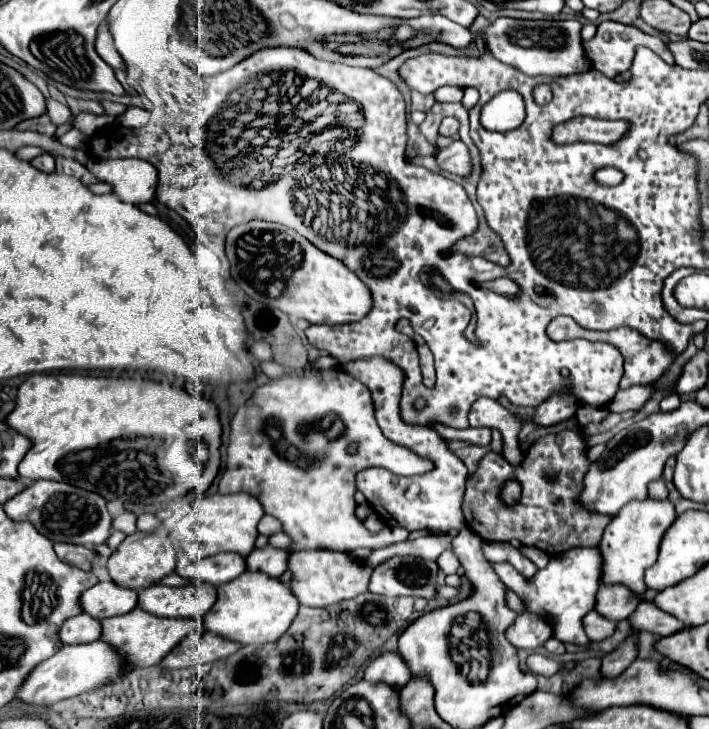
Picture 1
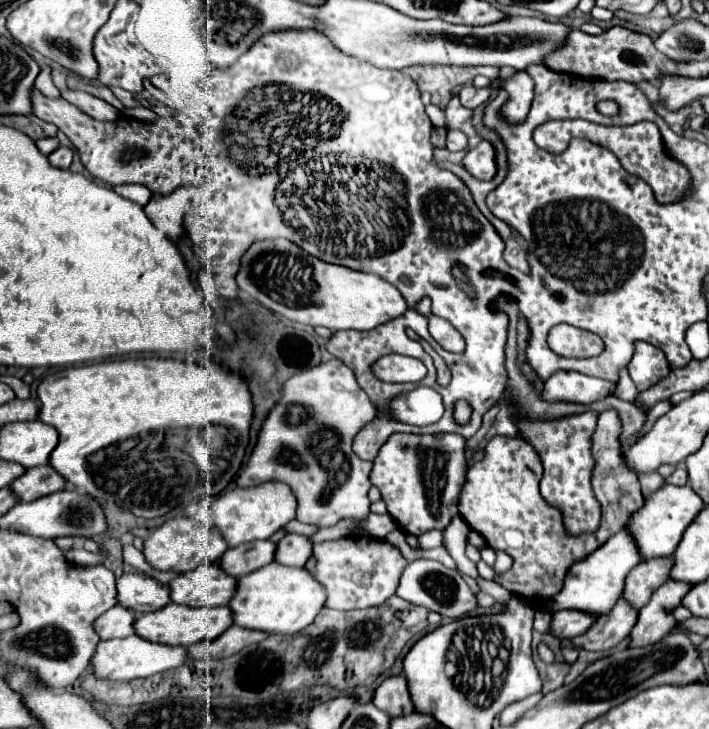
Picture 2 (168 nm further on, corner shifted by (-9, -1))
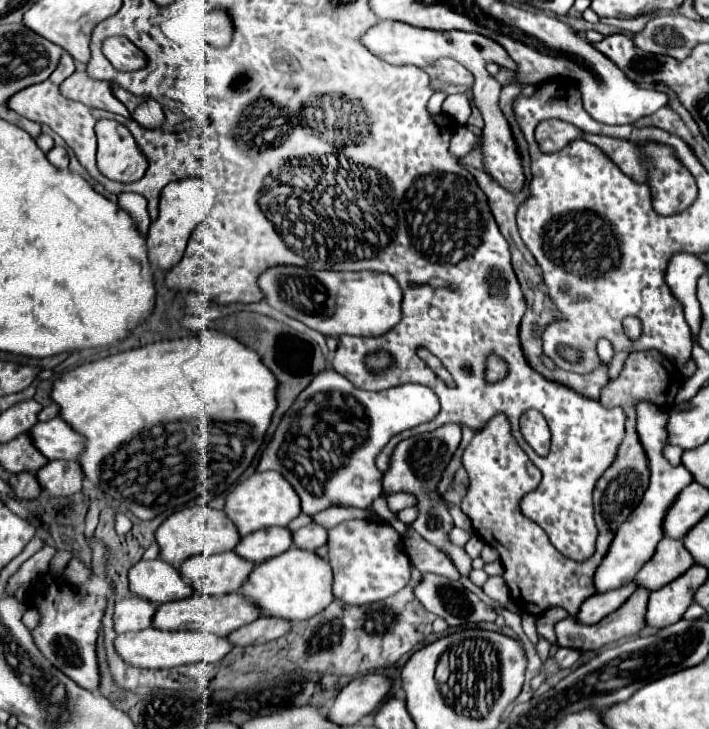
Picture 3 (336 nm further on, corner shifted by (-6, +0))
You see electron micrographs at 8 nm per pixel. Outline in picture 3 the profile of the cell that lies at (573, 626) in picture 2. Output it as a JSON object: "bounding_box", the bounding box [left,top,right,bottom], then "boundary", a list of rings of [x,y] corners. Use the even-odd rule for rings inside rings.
{"bounding_box":[575,582,637,624],"boundary":[[[629,582],[627,586],[621,586],[621,590],[611,590],[609,594],[593,594],[583,602],[581,612],[575,618],[583,624],[595,624],[607,614],[615,612],[635,590],[637,582]]]}

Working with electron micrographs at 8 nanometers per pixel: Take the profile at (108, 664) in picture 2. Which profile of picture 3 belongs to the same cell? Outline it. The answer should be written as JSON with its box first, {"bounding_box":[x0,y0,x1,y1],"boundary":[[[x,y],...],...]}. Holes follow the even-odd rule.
{"bounding_box":[115,628,233,668],"boundary":[[[157,628],[119,634],[115,640],[115,648],[127,664],[133,664],[139,668],[173,668],[181,664],[193,664],[193,662],[219,662],[233,650],[229,638],[223,638],[211,632],[197,632],[197,630],[169,632],[169,630],[157,630]]]}

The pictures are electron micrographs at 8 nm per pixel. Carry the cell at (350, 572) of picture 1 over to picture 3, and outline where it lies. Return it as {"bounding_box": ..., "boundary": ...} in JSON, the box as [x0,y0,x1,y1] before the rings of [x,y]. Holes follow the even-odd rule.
{"bounding_box":[329,520,411,604],"boundary":[[[347,520],[329,530],[329,562],[335,584],[333,594],[347,604],[369,604],[397,594],[411,580],[411,562],[399,532],[387,522]]]}

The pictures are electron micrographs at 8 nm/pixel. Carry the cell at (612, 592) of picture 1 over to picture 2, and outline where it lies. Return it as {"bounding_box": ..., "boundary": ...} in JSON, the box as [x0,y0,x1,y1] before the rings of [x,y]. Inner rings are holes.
{"bounding_box":[622,559,672,609],"boundary":[[[648,559],[640,561],[626,577],[626,587],[622,599],[626,599],[634,609],[642,609],[652,593],[668,581],[672,561],[670,559]]]}

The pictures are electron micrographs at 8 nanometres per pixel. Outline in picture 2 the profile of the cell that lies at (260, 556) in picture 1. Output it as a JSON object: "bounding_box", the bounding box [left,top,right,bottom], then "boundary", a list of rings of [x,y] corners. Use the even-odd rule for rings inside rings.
{"bounding_box":[274,535,312,567],"boundary":[[[286,535],[276,543],[274,561],[286,567],[304,567],[308,557],[312,555],[312,545],[308,537],[302,535]]]}

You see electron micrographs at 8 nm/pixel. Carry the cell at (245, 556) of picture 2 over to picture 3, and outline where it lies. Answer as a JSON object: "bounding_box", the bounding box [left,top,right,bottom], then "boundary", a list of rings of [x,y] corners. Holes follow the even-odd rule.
{"bounding_box":[235,526,293,564],"boundary":[[[271,526],[271,530],[257,530],[241,538],[235,552],[253,564],[261,564],[293,546],[293,532],[289,528]]]}

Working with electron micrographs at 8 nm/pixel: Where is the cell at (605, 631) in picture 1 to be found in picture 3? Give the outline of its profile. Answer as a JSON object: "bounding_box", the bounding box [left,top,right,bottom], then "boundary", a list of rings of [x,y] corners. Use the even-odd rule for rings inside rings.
{"bounding_box":[555,588,649,650],"boundary":[[[637,588],[631,598],[613,614],[605,616],[601,622],[597,624],[579,624],[579,620],[575,620],[573,616],[567,616],[565,620],[555,624],[555,632],[557,632],[557,642],[559,646],[567,646],[573,650],[599,650],[601,646],[607,646],[609,642],[617,642],[621,638],[629,638],[639,634],[639,630],[643,630],[647,626],[645,622],[645,612],[647,612],[647,600],[649,600],[649,590],[647,588]]]}

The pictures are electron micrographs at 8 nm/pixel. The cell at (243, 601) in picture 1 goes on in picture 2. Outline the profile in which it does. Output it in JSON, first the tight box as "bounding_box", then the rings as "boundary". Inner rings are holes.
{"bounding_box":[228,563,326,635],"boundary":[[[270,563],[238,579],[236,593],[230,599],[228,607],[234,615],[234,625],[238,627],[266,631],[270,635],[272,633],[294,635],[314,621],[324,601],[326,601],[326,593],[322,585],[318,585],[316,579],[306,569],[294,569],[294,567]]]}

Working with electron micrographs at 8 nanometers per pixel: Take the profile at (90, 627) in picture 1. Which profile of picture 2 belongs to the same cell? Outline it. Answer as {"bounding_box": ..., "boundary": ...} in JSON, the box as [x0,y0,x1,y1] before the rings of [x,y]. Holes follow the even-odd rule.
{"bounding_box":[94,605,134,639],"boundary":[[[116,605],[94,621],[94,629],[98,631],[100,639],[116,639],[134,635],[132,623],[134,623],[134,613],[130,609]]]}

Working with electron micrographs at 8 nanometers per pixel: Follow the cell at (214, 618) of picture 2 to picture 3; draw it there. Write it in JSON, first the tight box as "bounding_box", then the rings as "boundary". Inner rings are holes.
{"bounding_box":[153,592,259,636],"boundary":[[[241,592],[219,598],[207,594],[193,594],[183,600],[161,604],[153,616],[153,626],[159,630],[205,630],[217,636],[229,636],[233,630],[253,622],[255,618],[259,618],[259,608],[247,602],[247,598],[243,598]]]}

